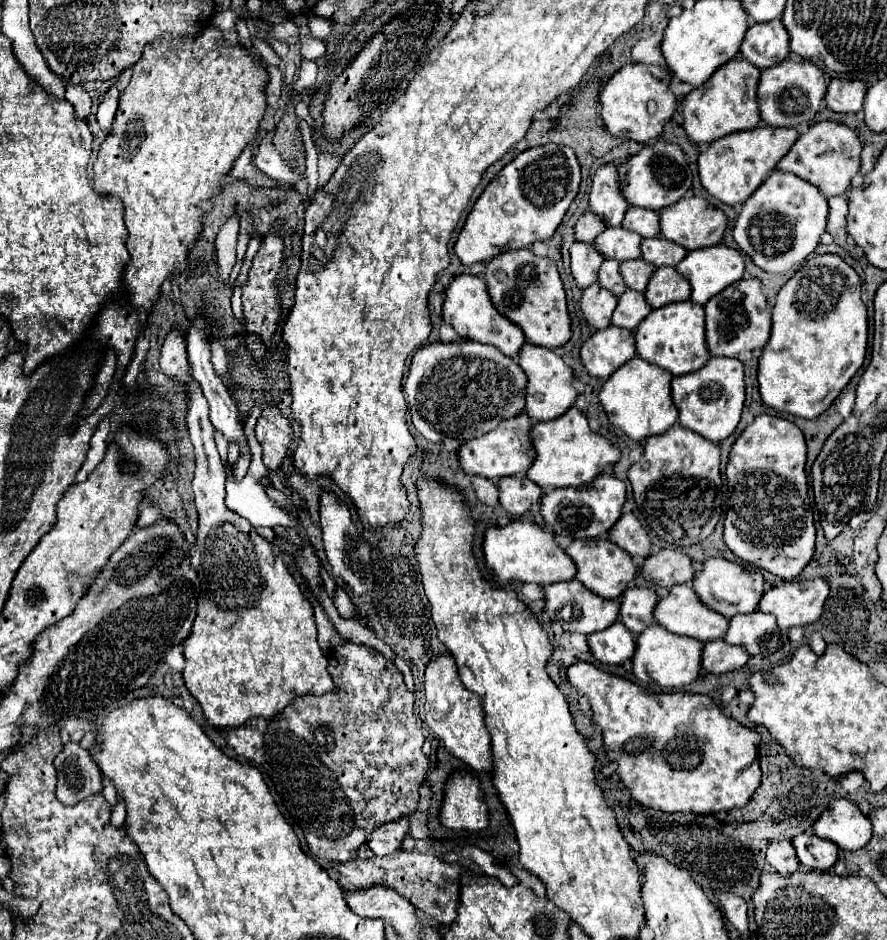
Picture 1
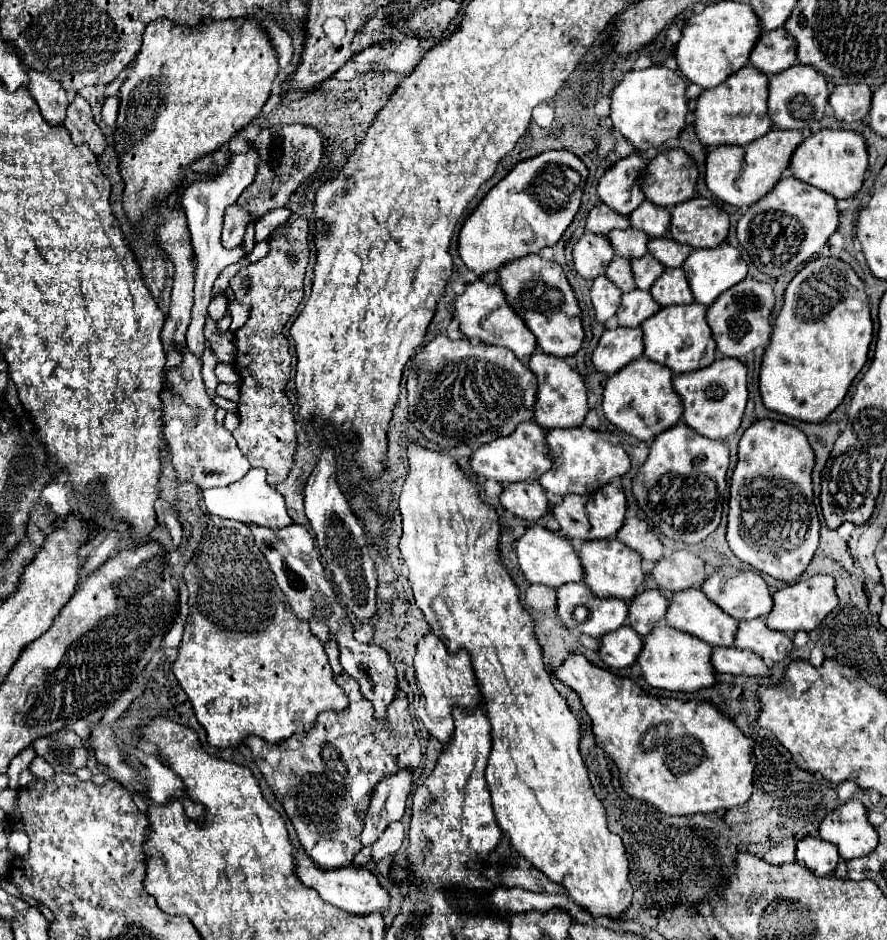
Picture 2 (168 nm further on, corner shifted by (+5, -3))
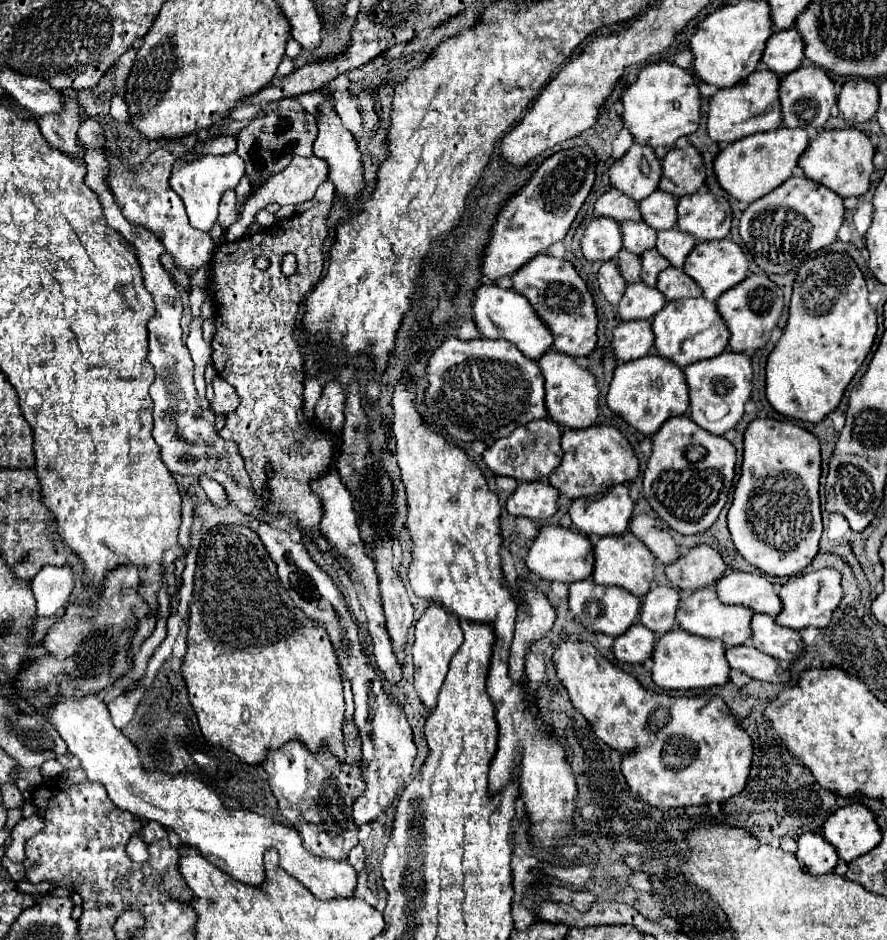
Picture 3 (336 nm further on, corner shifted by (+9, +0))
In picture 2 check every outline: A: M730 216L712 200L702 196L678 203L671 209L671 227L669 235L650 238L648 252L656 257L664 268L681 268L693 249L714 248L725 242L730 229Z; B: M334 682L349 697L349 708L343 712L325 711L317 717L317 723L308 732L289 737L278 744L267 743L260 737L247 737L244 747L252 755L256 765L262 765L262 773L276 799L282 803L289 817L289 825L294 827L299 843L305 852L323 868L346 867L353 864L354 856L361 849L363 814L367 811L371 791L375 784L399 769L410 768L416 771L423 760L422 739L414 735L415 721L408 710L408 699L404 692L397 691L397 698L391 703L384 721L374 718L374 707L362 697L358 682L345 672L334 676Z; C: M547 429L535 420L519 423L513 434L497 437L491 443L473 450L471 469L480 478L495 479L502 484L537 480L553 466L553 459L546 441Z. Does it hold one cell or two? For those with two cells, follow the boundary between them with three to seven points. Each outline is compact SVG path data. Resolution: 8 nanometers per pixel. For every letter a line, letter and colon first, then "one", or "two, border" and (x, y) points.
A: two, border (669, 235), (675, 240), (688, 244), (693, 248)
B: one
C: one

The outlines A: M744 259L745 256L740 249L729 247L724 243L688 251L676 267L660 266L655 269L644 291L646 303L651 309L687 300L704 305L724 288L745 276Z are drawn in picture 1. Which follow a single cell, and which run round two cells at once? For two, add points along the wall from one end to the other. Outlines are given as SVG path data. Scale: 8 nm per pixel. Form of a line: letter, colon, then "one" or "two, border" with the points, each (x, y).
A: two, border (676, 267), (676, 271), (690, 286), (690, 299)

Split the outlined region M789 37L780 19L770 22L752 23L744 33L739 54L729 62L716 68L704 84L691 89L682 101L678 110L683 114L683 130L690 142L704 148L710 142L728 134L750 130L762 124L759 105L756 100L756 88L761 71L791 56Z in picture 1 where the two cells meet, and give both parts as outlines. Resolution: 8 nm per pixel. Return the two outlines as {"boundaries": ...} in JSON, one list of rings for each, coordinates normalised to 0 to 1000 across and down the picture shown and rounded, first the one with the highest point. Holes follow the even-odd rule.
{"boundaries":[[[[879,20],[848,24],[839,35],[833,59],[860,76],[892,60],[890,45]]],[[[832,57],[807,72],[794,89],[779,95],[779,98],[766,109],[764,115],[770,121],[768,134],[778,151],[794,157],[809,147],[831,139],[846,138],[859,132],[852,106],[852,94],[858,76]]]]}

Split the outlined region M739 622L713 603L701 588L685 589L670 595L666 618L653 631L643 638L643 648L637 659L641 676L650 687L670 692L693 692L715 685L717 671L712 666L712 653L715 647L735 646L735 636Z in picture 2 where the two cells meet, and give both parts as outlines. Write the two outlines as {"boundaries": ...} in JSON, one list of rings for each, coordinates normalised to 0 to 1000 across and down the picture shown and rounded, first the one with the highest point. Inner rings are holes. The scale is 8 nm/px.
{"boundaries":[[[[790,626],[772,627],[755,633],[749,662],[755,667],[760,667],[760,670],[767,670],[773,674],[782,676],[787,680],[793,680],[794,683],[803,686],[803,689],[829,687],[829,677],[833,666],[831,659],[816,652],[793,631]]],[[[751,662],[737,666],[725,679],[725,689],[718,701],[723,719],[733,731],[755,736],[781,736],[806,729],[808,714],[803,709],[803,686],[782,676],[760,670]]]]}

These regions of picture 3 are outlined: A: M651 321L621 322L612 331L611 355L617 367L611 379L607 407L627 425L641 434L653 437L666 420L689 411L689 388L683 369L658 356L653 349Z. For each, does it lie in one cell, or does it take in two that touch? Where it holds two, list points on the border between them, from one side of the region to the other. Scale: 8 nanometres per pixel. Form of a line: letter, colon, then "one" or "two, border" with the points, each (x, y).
A: two, border (653, 352), (651, 351), (633, 360), (617, 363)

